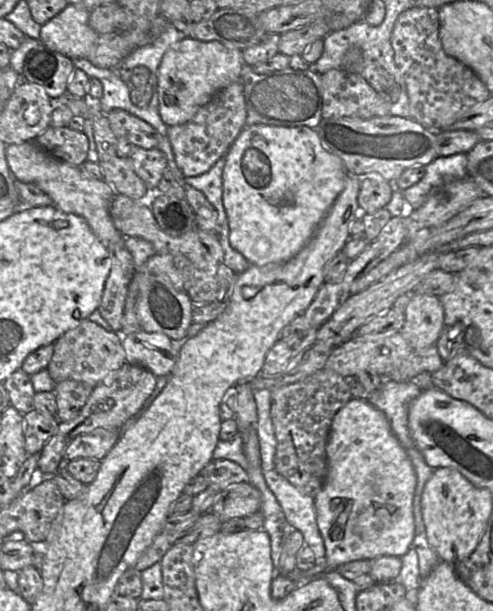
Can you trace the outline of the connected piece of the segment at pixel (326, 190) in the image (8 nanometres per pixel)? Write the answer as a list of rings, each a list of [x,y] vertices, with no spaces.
[[[246,126],[226,154],[223,170],[223,205],[229,224],[229,243],[250,265],[265,267],[295,257],[330,211],[344,188],[347,175],[343,161],[329,153],[315,129],[306,126]]]

